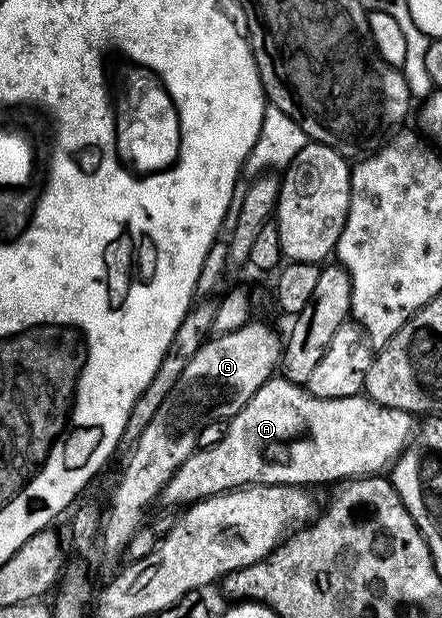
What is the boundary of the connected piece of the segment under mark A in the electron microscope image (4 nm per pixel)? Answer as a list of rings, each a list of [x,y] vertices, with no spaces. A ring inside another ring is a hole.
[[[272,378],[264,387],[256,390],[252,399],[235,416],[229,417],[224,438],[215,448],[198,448],[179,466],[162,490],[160,500],[161,503],[189,506],[194,501],[217,495],[220,492],[218,460],[230,464],[230,472],[234,475],[227,478],[227,489],[253,484],[311,486],[326,484],[329,480],[345,482],[351,478],[372,476],[389,469],[409,445],[414,434],[410,430],[411,420],[414,420],[413,413],[377,404],[365,394],[325,400],[316,398],[301,384],[294,384],[285,378]]]

